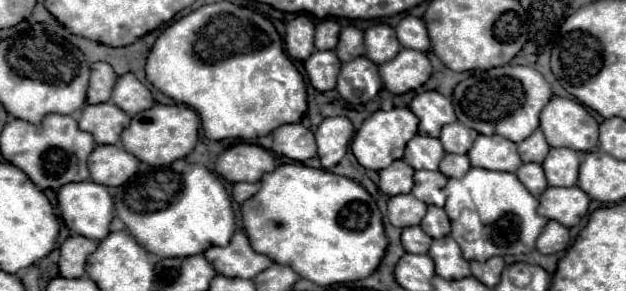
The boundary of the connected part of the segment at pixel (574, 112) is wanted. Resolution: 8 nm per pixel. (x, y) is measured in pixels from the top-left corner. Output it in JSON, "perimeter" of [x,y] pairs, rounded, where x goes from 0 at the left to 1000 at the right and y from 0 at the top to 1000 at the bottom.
{"perimeter":[[[882,333],[863,388],[863,443],[879,505],[907,505],[930,526],[955,505],[952,409],[917,340]]]}

